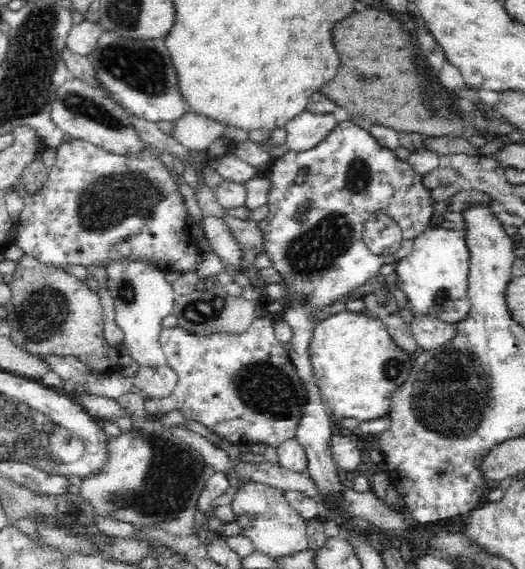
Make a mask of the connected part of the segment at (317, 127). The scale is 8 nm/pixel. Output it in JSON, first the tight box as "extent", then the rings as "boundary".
{"extent":[285,111,335,152],"boundary":[[[303,111],[285,123],[287,147],[294,152],[305,151],[317,145],[335,125],[333,114]]]}

